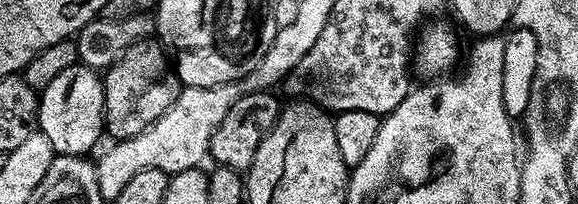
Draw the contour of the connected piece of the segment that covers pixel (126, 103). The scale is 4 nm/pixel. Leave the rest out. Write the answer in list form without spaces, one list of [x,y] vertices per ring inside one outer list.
[[[146,40],[133,43],[124,51],[112,66],[104,71],[105,84],[105,130],[110,139],[120,140],[139,136],[179,96],[183,83],[171,65],[166,47],[157,40]]]

